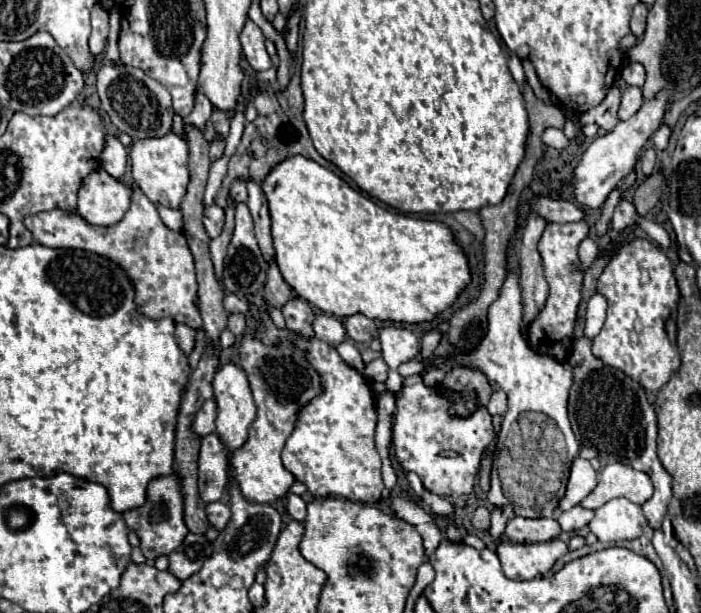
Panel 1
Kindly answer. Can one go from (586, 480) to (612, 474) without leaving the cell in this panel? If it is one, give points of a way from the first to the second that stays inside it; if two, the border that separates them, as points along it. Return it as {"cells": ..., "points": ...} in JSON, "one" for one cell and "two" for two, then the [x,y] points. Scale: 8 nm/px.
{"cells":"two","points":[[580,505],[580,503],[597,487],[599,470]]}

